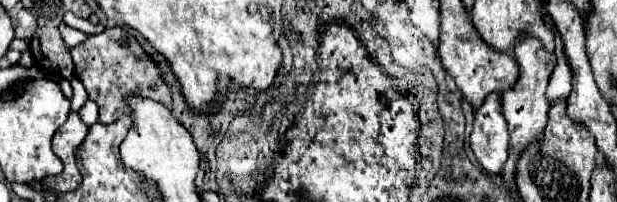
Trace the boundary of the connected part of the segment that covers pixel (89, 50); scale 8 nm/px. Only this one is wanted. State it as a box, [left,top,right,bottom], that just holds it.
[73,27,173,123]

